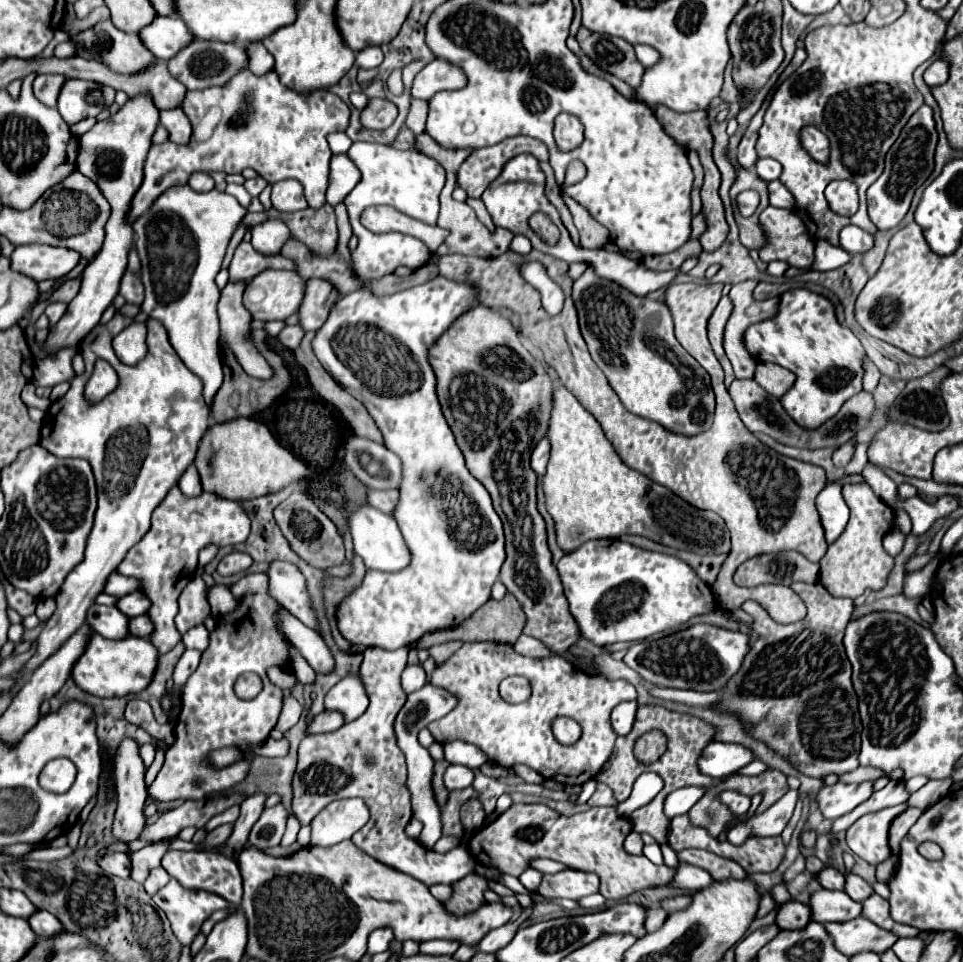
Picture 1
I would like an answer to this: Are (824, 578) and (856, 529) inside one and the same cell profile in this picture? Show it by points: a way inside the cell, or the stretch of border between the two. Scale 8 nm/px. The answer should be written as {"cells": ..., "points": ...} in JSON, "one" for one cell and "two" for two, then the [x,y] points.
{"cells":"one","points":[[831,567]]}

